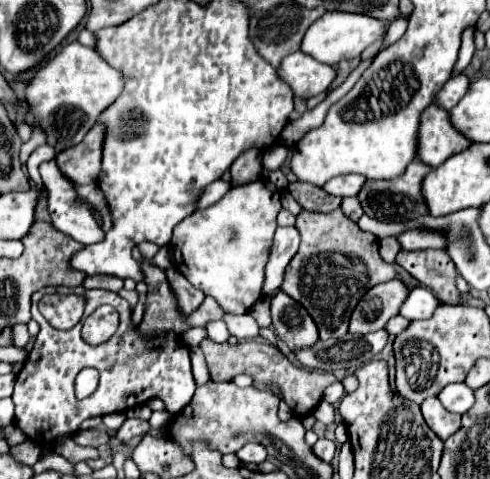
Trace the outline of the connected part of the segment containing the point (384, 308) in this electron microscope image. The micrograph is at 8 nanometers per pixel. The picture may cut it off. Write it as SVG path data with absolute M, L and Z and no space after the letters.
M398 278L370 288L352 312L350 334L368 334L382 330L384 324L398 314L408 292L410 290Z

